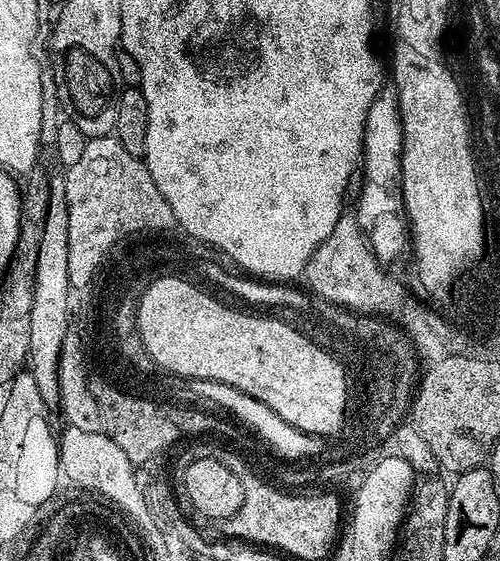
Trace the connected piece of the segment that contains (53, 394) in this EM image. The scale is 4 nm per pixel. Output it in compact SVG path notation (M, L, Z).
M61 180L52 183L50 202L47 207L45 226L42 227L41 244L38 246L36 290L31 312L28 367L41 393L46 407L53 408L60 398L60 354L64 345L69 320L68 308L68 202Z

